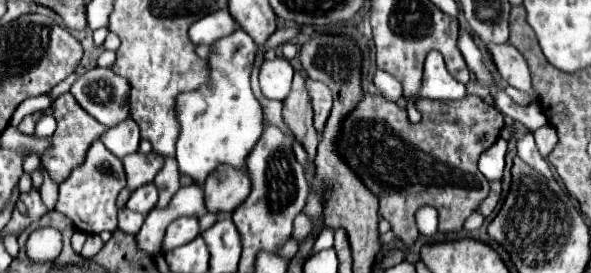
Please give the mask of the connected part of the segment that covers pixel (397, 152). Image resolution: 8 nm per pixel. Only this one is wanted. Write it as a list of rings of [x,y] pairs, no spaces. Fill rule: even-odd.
[[[364,93],[356,109],[342,119],[340,137],[336,141],[338,155],[362,179],[368,191],[378,197],[380,217],[384,217],[392,225],[392,231],[402,239],[402,243],[408,249],[418,241],[418,235],[420,235],[414,221],[414,215],[420,207],[430,205],[440,213],[442,233],[460,231],[462,223],[476,211],[480,201],[488,195],[488,181],[478,171],[476,163],[480,153],[486,151],[498,139],[498,133],[504,125],[502,113],[494,105],[484,103],[476,95],[466,95],[462,101],[420,99],[418,111],[422,113],[422,121],[410,123],[406,109],[398,107],[388,99],[372,97]]]

